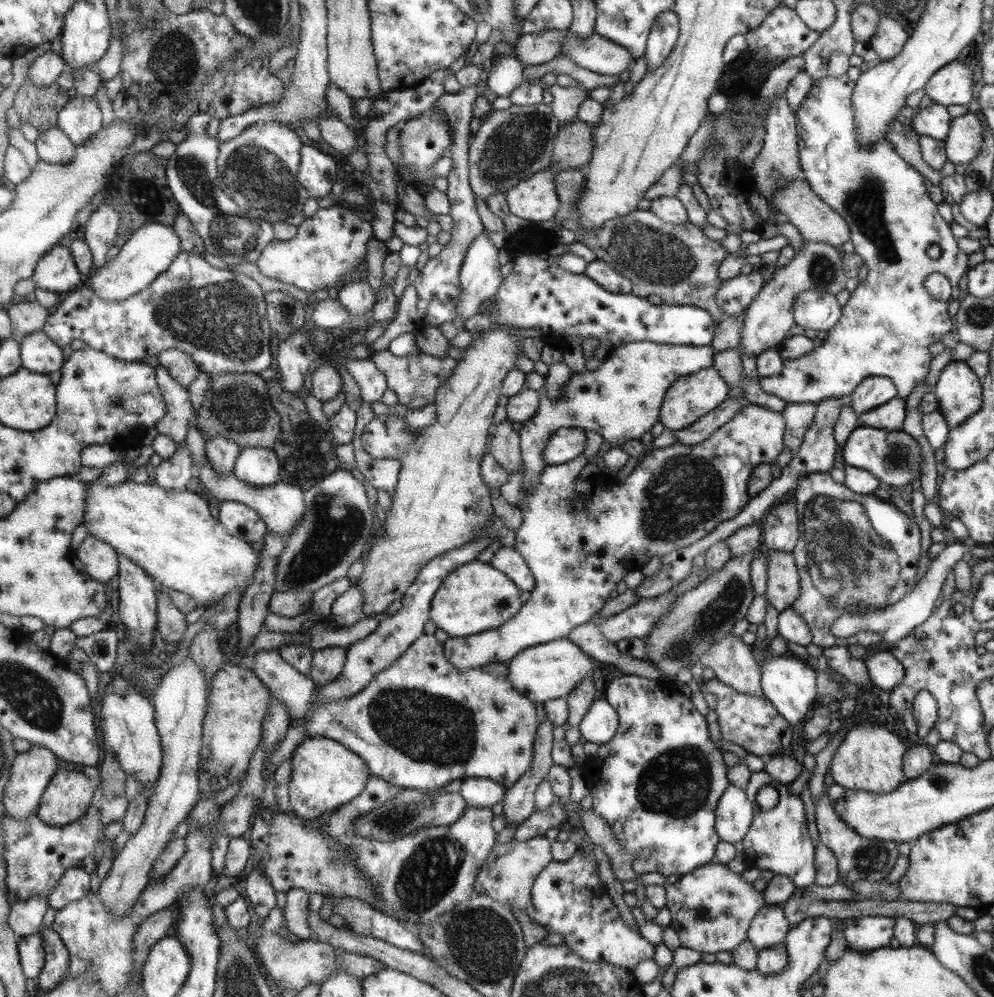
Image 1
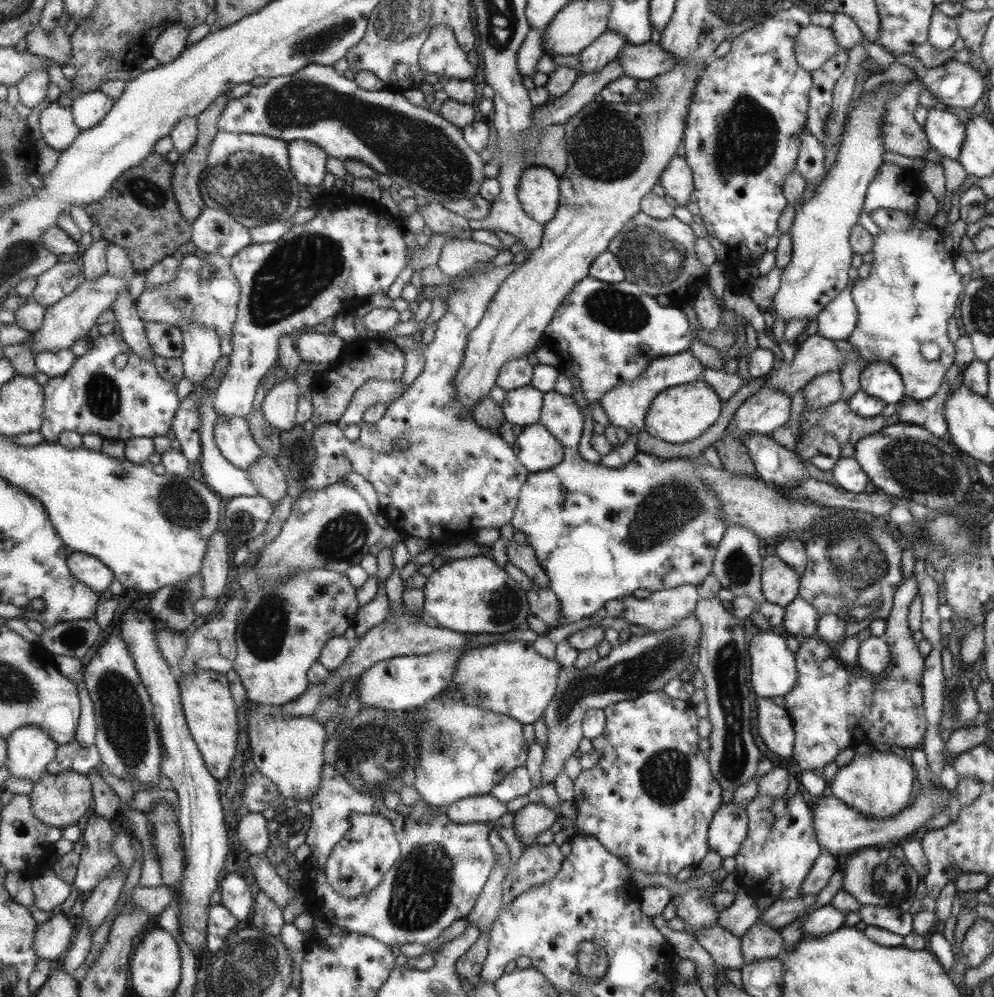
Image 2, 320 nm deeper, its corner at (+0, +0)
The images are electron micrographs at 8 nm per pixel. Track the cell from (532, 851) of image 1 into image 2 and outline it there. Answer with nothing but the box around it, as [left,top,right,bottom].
[513,803,558,849]

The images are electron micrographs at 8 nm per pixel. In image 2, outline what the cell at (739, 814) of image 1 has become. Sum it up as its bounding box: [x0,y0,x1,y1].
[709,802,748,858]

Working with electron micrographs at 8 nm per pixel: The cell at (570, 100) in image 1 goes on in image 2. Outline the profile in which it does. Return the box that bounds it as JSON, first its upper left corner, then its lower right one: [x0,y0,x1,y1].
[577,29,625,74]

